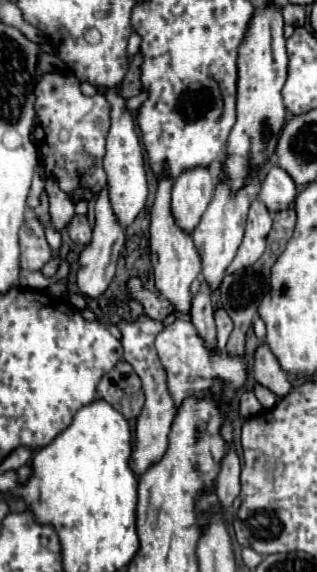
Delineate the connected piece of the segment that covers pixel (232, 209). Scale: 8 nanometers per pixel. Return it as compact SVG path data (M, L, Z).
M253 176L249 180L249 184L241 190L241 192L233 192L223 180L217 184L215 188L215 194L213 194L213 200L209 204L209 208L205 210L203 218L201 218L201 224L193 230L191 238L193 238L193 244L201 256L201 278L209 284L211 290L217 290L225 272L227 272L227 266L231 264L241 240L243 240L243 232L245 232L245 220L247 220L247 212L249 212L249 204L257 198L257 192L259 192L259 180L257 176Z

